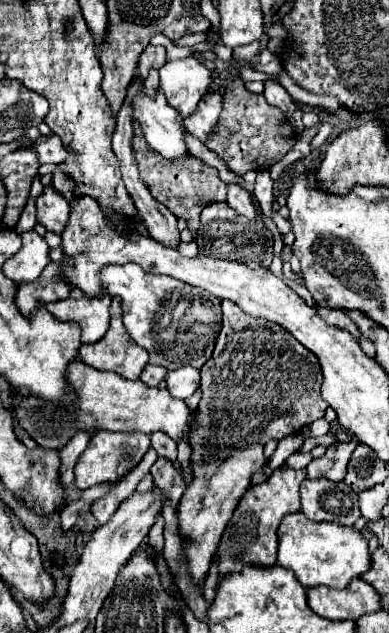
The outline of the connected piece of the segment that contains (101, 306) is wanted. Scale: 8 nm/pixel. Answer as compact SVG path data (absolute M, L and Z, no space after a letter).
M73 289L67 299L45 303L45 309L59 321L73 321L81 327L81 343L97 343L109 329L111 297L95 299Z

